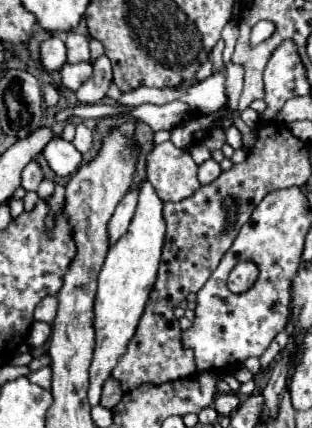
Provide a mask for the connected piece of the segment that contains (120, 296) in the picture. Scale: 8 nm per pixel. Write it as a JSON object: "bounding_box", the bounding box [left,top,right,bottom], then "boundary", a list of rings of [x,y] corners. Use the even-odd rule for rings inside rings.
{"bounding_box":[89,181,165,407],"boundary":[[[145,181],[143,189],[139,191],[137,211],[131,219],[129,231],[109,247],[107,259],[99,273],[99,285],[95,293],[93,305],[93,329],[95,329],[95,355],[89,369],[91,387],[89,387],[89,403],[95,407],[99,405],[101,385],[111,375],[119,359],[127,351],[127,343],[135,335],[137,323],[143,315],[145,303],[157,279],[157,269],[161,261],[161,249],[165,241],[165,221],[163,221],[163,201],[157,197],[151,183]]]}

